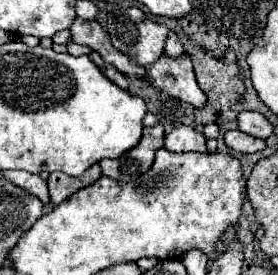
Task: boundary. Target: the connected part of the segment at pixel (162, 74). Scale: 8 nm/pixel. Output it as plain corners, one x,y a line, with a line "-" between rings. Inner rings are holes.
166,54
160,56
158,62
146,66
146,82
158,92
180,98
194,108
204,108
208,102
206,94
200,90
194,78
192,62
188,56
182,56
178,60
168,58

